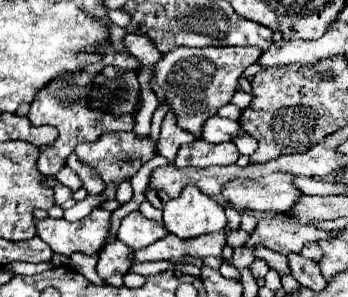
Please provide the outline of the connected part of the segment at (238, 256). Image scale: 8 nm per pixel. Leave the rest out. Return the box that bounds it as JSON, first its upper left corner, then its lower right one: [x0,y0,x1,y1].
[227,246,255,270]

